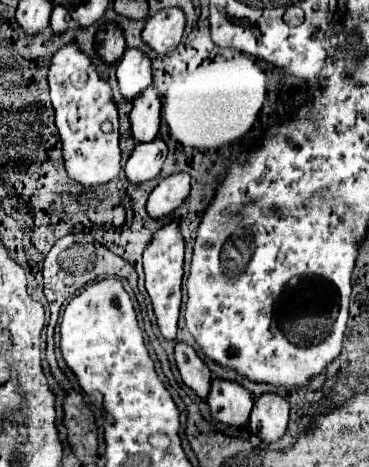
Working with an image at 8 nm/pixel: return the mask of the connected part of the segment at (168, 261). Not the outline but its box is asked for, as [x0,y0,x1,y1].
[144,223,184,341]

